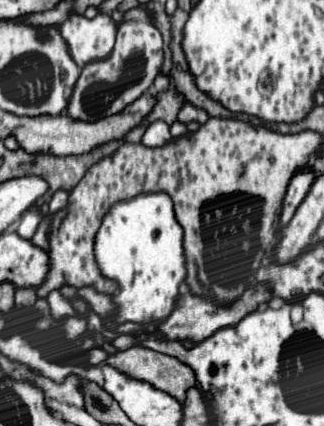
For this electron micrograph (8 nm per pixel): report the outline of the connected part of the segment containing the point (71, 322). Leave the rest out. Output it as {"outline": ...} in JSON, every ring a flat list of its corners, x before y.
{"outline":[[67,317,61,325,61,331,65,333,65,337,69,341,75,341,77,337,81,337,87,331,87,321,79,319,79,317]]}

